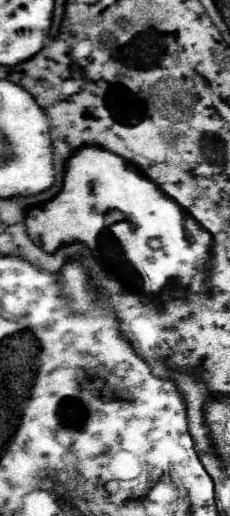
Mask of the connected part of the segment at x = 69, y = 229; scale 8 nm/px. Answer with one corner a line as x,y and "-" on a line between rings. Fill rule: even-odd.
80,149
80,153
74,153
72,161
66,165
62,191
52,201
30,209
26,227
32,241
46,253
54,253
62,245
84,243
114,279
122,281
130,293
144,297
160,297
166,301
184,299
190,293
192,279
212,261
212,235
174,199
158,189
144,171
106,149
-
150,239
160,239
160,247
152,249
148,245

